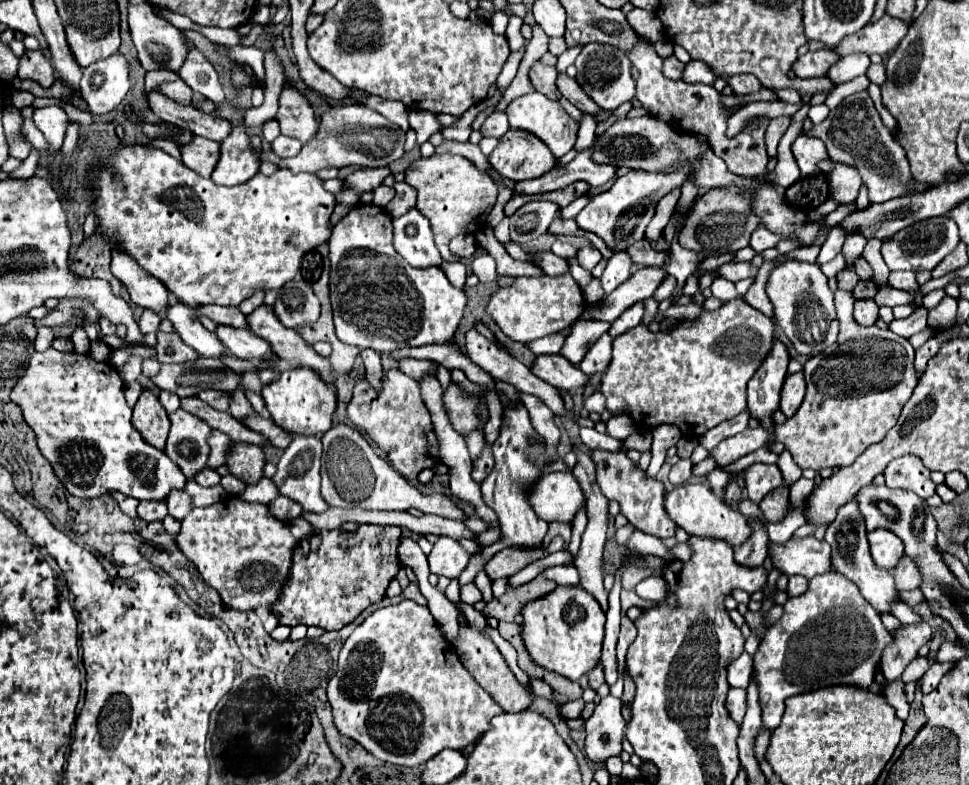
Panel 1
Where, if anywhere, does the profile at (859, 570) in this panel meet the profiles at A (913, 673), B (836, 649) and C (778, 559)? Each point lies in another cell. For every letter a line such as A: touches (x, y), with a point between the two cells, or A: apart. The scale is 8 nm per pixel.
A: apart
B: touches (857, 589)
C: touches (830, 553)

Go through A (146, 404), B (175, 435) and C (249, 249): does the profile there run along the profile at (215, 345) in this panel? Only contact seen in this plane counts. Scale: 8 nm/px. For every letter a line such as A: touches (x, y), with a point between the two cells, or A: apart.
A: apart
B: apart
C: touches (185, 304)

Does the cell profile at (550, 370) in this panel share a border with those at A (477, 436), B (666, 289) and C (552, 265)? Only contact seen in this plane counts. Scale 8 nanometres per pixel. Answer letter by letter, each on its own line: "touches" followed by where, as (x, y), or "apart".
A: apart
B: apart
C: apart

